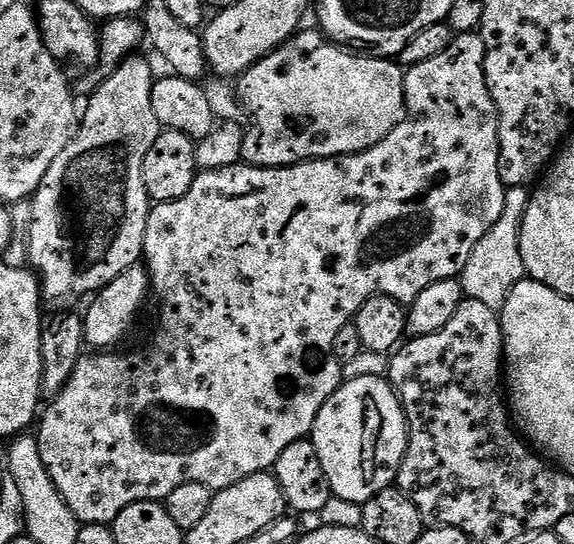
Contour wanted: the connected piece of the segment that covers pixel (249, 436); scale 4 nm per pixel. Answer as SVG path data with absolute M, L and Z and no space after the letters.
M478 32L459 33L454 39L456 40L451 46L444 47L439 54L432 55L427 62L418 62L411 70L407 69L405 71L405 117L399 121L397 126L392 128L392 132L388 132L388 136L384 140L380 140L372 148L361 150L358 154L344 154L337 160L332 158L313 158L310 162L298 162L294 166L247 166L239 164L236 166L225 166L219 170L202 170L184 196L180 196L174 202L160 202L151 205L148 224L144 232L144 248L142 249L146 272L150 275L152 298L158 301L158 327L155 328L154 335L150 338L150 343L143 350L130 350L127 354L114 354L118 352L83 353L75 365L75 370L72 372L71 378L64 384L58 394L53 395L51 402L54 403L47 410L45 407L41 411L40 421L36 426L36 439L39 444L40 456L43 457L44 468L47 470L48 476L54 482L55 487L59 490L59 494L66 502L68 508L78 518L79 523L113 524L116 516L120 512L124 512L124 508L128 508L128 504L136 504L137 502L162 502L172 492L172 488L180 488L180 484L188 484L189 482L192 484L204 484L210 490L217 492L253 474L265 474L273 471L276 460L280 460L280 452L284 452L284 448L288 448L288 444L303 441L313 431L314 421L320 412L320 408L338 391L339 386L342 385L344 375L342 375L342 366L338 363L337 356L334 355L334 341L341 336L342 329L345 326L347 329L353 323L354 315L358 313L359 308L369 298L374 298L377 294L383 294L389 298L395 298L395 300L403 304L409 304L416 300L416 296L420 296L420 292L424 292L424 288L428 288L440 280L458 278L461 275L462 269L468 264L468 256L472 256L476 244L480 244L480 240L484 240L484 236L490 231L492 224L496 224L496 220L500 220L500 212L504 212L504 200L506 199L508 188L502 183L502 177L500 176L498 113L494 107L492 96L488 92L488 80L484 72L484 56L486 55L484 40L481 33Z

